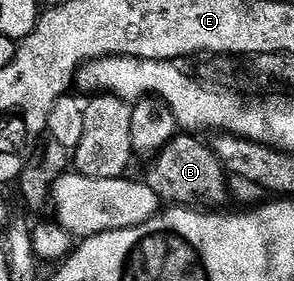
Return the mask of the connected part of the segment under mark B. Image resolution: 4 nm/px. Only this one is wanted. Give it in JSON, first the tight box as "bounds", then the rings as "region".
{"bounds":[149,135,229,211],"region":[[[177,135],[170,144],[163,149],[162,153],[154,158],[155,166],[151,169],[149,184],[155,189],[156,194],[164,202],[175,207],[202,207],[211,211],[216,207],[223,207],[229,201],[229,177],[225,172],[223,164],[215,154],[214,148],[210,144],[202,145],[200,138],[195,135]]]}

